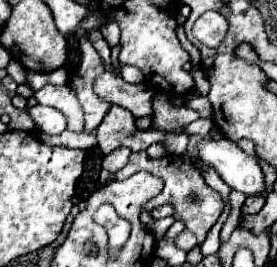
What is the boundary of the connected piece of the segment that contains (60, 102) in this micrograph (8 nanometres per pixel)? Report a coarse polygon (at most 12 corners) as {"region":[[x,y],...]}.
{"region":[[47,84],[35,92],[68,119],[66,129],[84,131],[84,111],[73,91]]}

